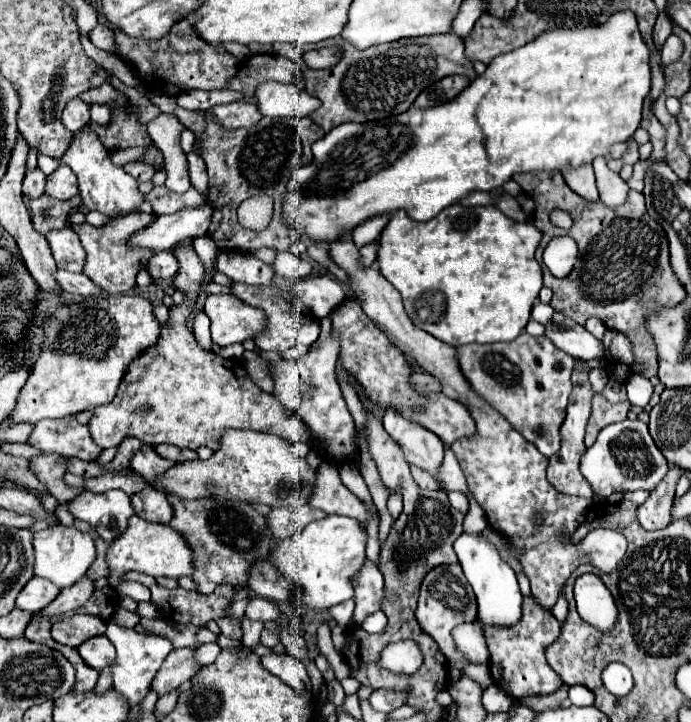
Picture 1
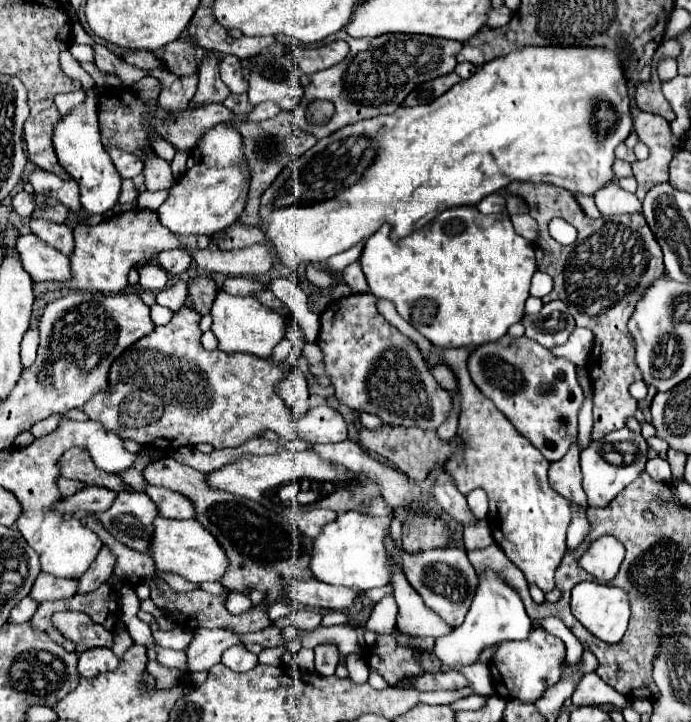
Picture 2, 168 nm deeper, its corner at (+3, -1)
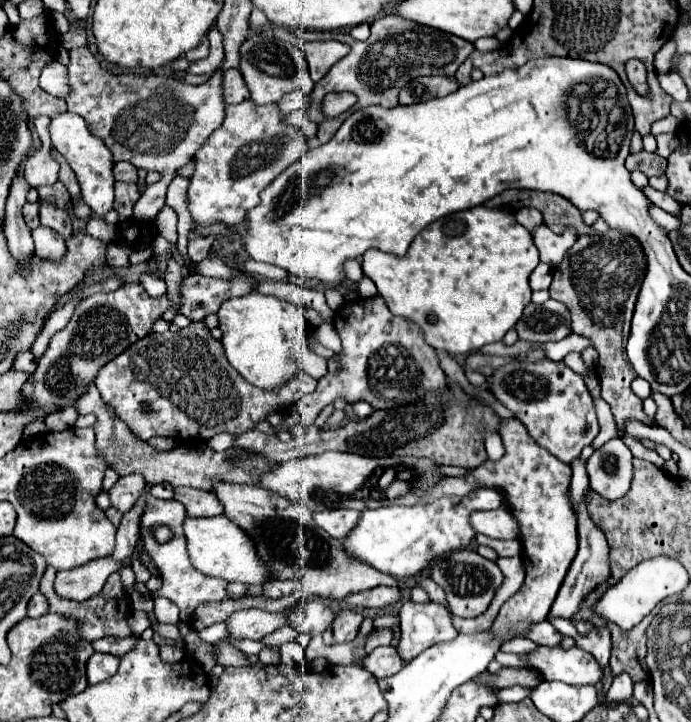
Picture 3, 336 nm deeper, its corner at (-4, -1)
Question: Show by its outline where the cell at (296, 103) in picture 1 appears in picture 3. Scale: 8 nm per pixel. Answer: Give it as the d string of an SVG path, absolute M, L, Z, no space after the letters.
M254 33L250 39L246 39L240 47L240 71L244 75L246 85L250 87L252 101L256 105L268 105L280 101L286 93L292 91L302 91L308 93L314 87L314 81L310 79L308 63L302 51L286 41L280 41L272 35L264 33Z

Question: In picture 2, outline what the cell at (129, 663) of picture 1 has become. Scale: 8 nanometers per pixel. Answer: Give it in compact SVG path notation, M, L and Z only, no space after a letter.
M181 627L173 631L165 631L165 633L159 631L159 645L169 647L169 649L187 649L191 639L193 639L193 631L187 631Z

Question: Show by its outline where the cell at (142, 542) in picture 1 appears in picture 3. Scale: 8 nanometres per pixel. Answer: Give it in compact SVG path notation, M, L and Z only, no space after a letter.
M224 515L218 517L198 517L198 519L184 519L184 535L186 535L186 549L190 563L194 569L202 571L202 575L220 577L224 581L238 581L246 585L262 585L268 581L266 567L258 561L256 549L248 535L230 523Z

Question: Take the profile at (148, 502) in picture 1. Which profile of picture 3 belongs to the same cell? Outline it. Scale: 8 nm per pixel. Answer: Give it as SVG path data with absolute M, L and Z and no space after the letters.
M176 487L174 499L186 507L188 517L214 517L222 513L222 503L210 491L192 489L192 487Z

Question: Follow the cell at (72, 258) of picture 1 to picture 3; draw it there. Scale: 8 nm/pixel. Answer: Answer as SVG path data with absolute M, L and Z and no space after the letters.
M40 203L40 223L54 229L58 235L62 235L62 239L72 237L72 221L64 209Z

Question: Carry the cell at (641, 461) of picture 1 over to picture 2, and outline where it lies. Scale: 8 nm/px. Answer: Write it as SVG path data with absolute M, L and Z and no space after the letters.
M623 427L605 435L599 441L591 441L591 445L581 453L581 471L583 471L583 491L589 497L589 505L605 507L609 505L619 491L623 491L629 483L635 481L639 471L645 469L647 463L647 443L643 435L633 433L631 429Z

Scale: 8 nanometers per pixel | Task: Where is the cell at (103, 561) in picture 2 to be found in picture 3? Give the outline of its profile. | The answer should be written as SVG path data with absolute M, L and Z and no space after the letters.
M140 497L138 503L122 517L122 523L118 527L118 533L116 533L116 547L112 551L112 559L114 561L126 561L126 559L132 559L132 553L134 553L134 547L138 543L138 527L140 527L140 515L142 515L142 509L144 509L144 499Z

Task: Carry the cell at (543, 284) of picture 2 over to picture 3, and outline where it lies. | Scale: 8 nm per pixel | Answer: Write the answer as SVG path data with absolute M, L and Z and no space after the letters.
M540 263L530 275L530 287L532 291L540 291L540 289L548 289L550 283L552 283L552 267L546 263Z

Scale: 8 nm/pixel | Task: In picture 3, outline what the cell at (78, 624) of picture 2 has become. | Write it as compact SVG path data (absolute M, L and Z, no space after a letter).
M102 637L102 639L92 641L92 647L94 647L94 651L112 653L112 655L122 657L124 653L128 653L136 645L136 641L138 641L136 637L126 637L126 639L120 639L120 637Z

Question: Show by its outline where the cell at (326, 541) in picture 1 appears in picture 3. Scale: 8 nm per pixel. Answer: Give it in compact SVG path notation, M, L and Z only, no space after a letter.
M476 489L466 497L444 497L438 499L430 505L416 505L416 507L378 507L378 509L366 509L360 513L358 523L354 525L354 529L350 531L350 535L346 535L346 539L342 539L342 547L346 551L346 555L354 561L366 563L386 575L392 575L394 579L404 579L404 577L414 577L416 573L420 573L422 569L426 569L434 559L442 559L448 553L466 547L472 537L476 535L474 529L470 527L470 513L472 511L486 511L486 509L498 509L502 505L502 495L496 489Z

